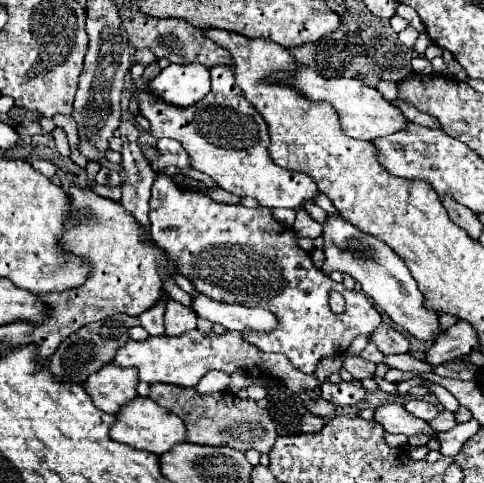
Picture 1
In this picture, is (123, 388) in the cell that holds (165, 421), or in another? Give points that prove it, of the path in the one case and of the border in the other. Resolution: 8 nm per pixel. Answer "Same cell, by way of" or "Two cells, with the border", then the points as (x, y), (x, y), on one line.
Two cells, with the border (115, 415), (117, 415), (117, 412), (121, 409), (121, 406), (126, 406), (131, 400), (133, 400), (133, 398), (136, 398), (138, 395)

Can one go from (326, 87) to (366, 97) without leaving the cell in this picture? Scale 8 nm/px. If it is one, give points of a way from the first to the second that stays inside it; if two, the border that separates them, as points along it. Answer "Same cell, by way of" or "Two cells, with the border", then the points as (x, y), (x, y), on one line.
Same cell, by way of (348, 96)

